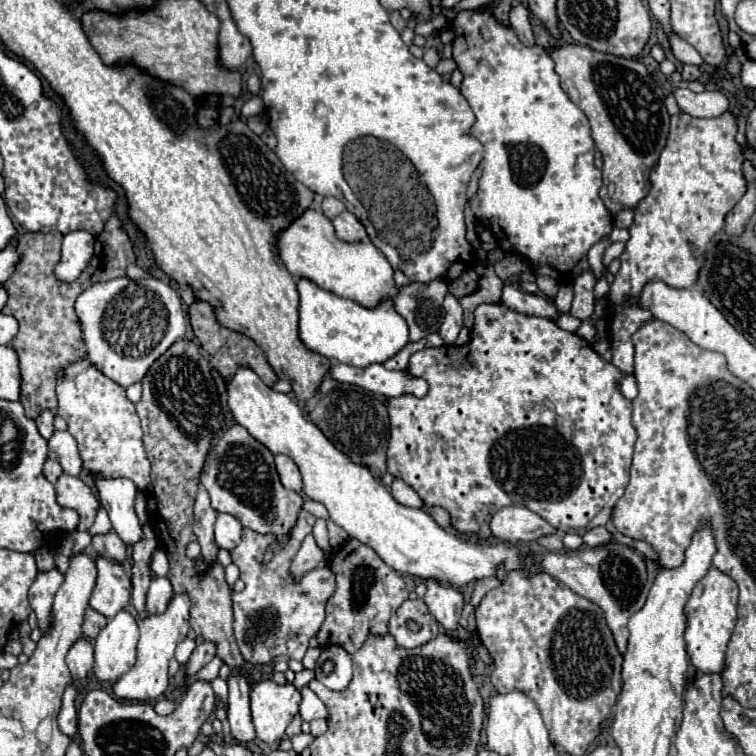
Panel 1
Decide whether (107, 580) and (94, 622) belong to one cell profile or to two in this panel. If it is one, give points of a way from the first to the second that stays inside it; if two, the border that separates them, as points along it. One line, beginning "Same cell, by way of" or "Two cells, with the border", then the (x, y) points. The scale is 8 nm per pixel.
Two cells, with the border (89, 607), (92, 607), (96, 612), (99, 612), (100, 614), (102, 614), (102, 616), (105, 616), (108, 619)

